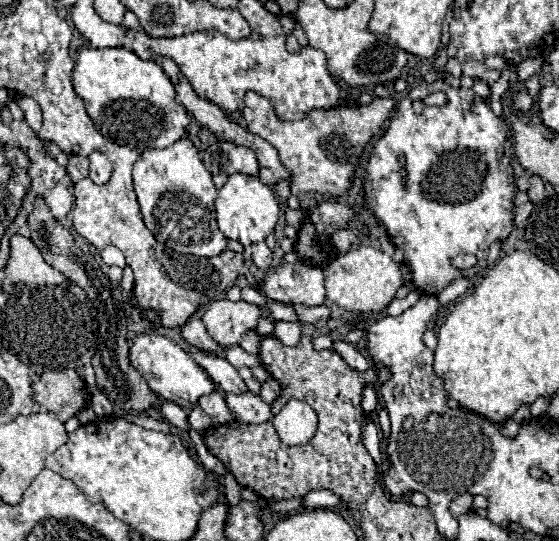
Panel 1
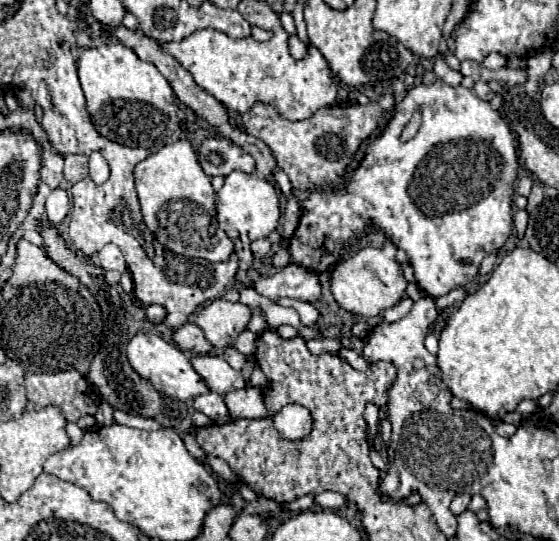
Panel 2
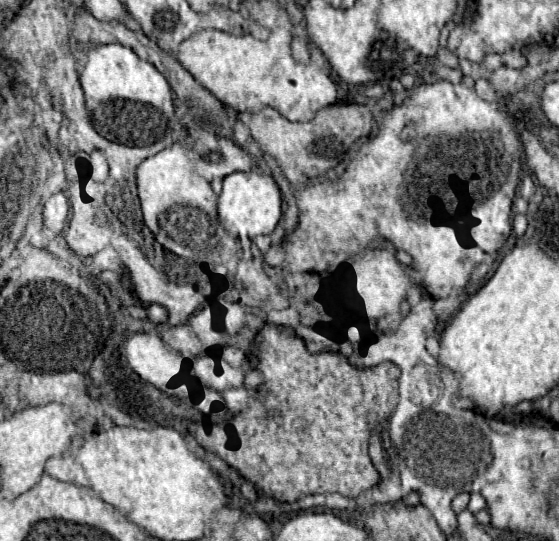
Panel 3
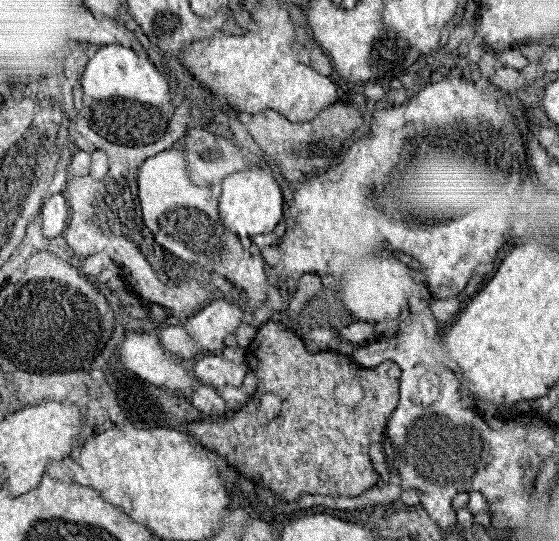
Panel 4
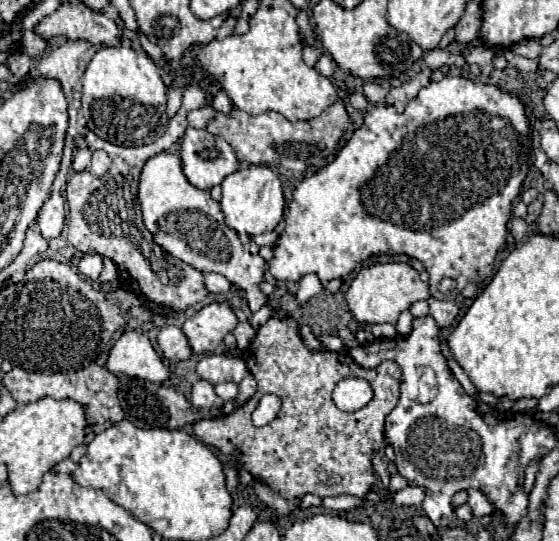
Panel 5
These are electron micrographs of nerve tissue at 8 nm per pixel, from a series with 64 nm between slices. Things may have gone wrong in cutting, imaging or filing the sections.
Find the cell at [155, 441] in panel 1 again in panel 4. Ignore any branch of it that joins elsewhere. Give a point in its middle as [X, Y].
[157, 476]

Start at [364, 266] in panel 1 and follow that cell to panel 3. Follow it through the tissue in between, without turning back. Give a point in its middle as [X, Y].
[374, 285]

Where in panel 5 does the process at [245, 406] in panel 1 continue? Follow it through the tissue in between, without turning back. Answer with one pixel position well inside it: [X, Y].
[226, 391]

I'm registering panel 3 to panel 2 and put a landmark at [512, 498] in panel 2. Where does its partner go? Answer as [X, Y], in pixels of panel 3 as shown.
[512, 498]

